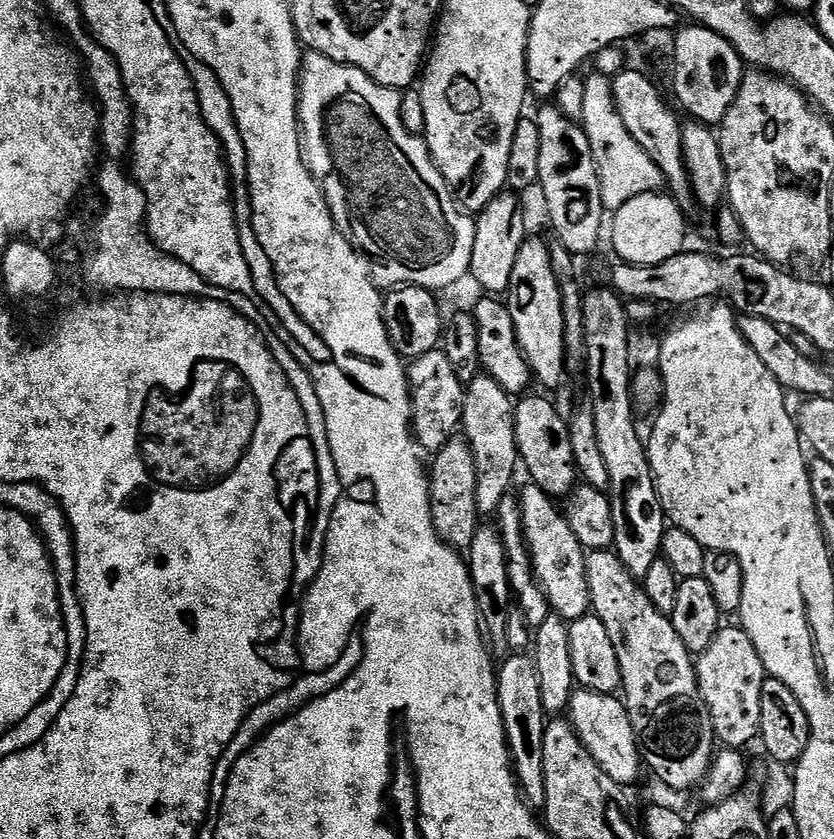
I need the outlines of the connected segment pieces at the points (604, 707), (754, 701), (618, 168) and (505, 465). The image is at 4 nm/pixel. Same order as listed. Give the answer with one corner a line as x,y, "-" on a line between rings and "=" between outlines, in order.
587,690
573,692
570,722
577,734
583,738
587,749
594,754
598,764
606,770
606,774
610,774
610,778
620,781
624,786
639,782
640,775
646,772
646,765
627,703
619,695
=
739,626
721,627
714,642
699,653
695,661
700,693
710,710
717,741
724,748
747,749
747,744
760,735
762,722
762,686
766,679
764,663
754,650
754,642
=
599,74
587,77
586,102
582,105
582,127
594,150
605,209
621,208
626,202
630,202
630,198
655,192
665,183
664,176
650,154
646,154
642,145
634,142
630,130
626,130
626,122
622,122
612,97
612,82
609,77
=
479,374
467,384
464,393
464,419
462,432
476,458
478,478
478,510
488,518
500,508
500,503
512,488
516,467
521,467
520,447
516,441
516,404
508,391
487,374

